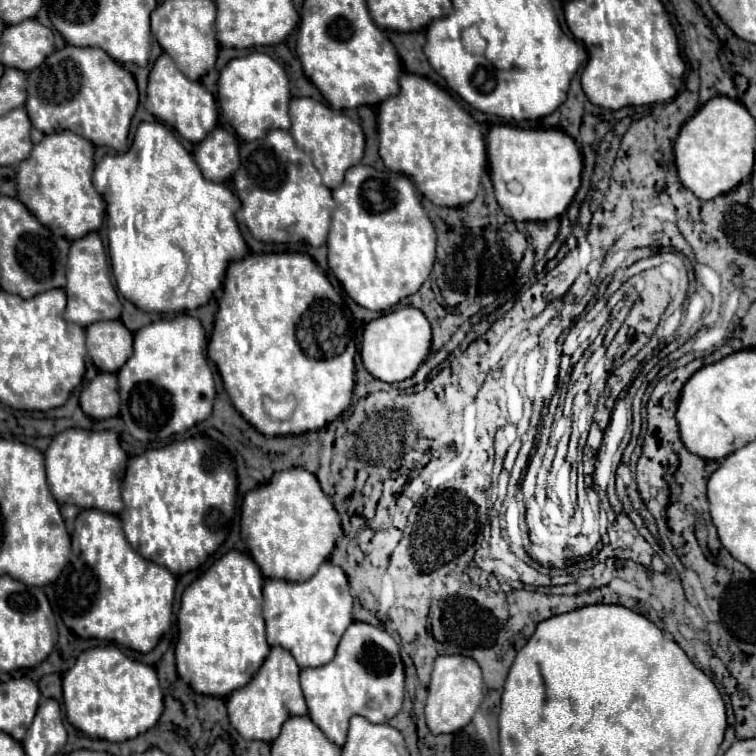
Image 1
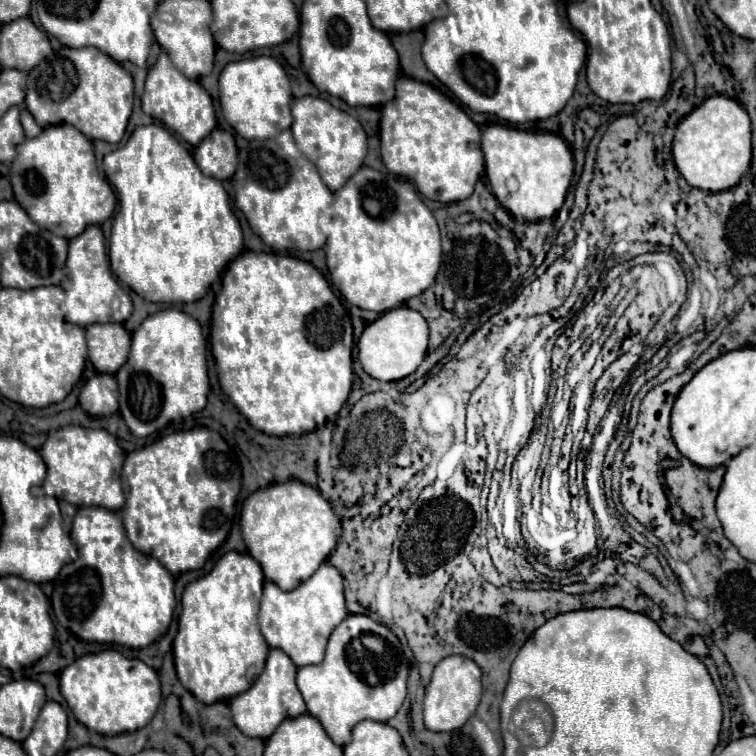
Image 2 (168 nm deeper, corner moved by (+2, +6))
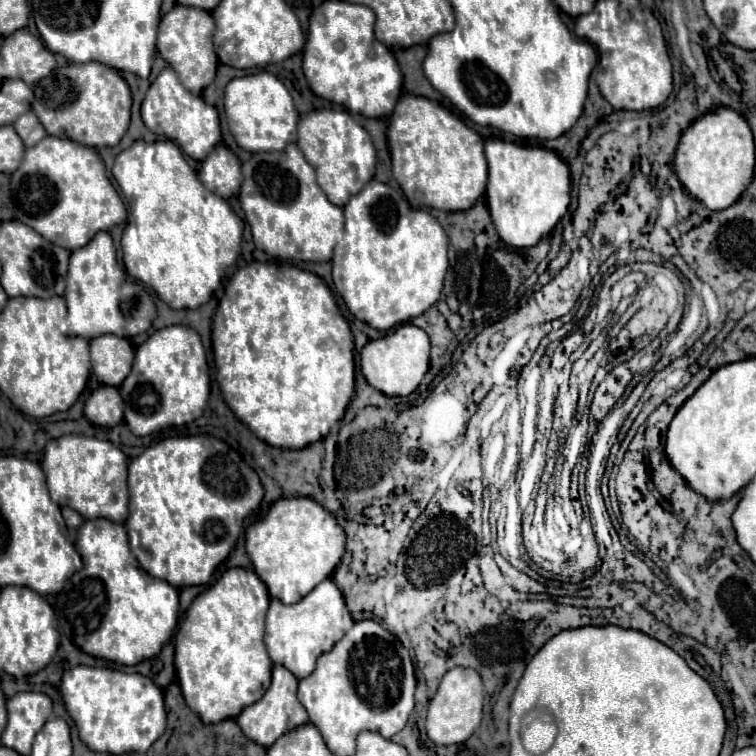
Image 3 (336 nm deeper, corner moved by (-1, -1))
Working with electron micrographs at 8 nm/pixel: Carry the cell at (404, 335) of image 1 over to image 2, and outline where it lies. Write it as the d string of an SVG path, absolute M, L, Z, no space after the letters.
M401 306L401 308L385 312L381 318L371 322L363 330L357 342L359 362L363 370L375 380L381 380L381 382L401 380L413 374L419 368L419 364L425 360L427 340L429 340L429 328L425 318L417 310Z

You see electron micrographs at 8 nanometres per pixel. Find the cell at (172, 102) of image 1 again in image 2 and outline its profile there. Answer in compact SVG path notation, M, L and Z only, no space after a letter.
M161 52L159 60L155 62L155 66L147 74L145 92L143 92L141 102L143 102L143 112L147 116L153 116L153 118L161 120L169 130L177 132L191 146L197 146L217 126L211 96L205 92L205 88L197 80L189 80L187 76L183 76L171 64L171 60L165 52Z

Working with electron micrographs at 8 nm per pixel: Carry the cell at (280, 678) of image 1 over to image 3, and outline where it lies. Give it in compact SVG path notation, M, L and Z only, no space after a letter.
M274 665L272 669L272 683L268 687L268 691L264 693L264 697L256 703L252 703L250 707L246 707L238 717L236 723L240 725L242 733L256 741L258 745L270 747L282 733L286 733L290 727L298 727L302 723L308 723L308 715L306 709L302 707L302 703L296 697L296 687L298 687L298 679L294 677L292 671L288 671L284 665Z

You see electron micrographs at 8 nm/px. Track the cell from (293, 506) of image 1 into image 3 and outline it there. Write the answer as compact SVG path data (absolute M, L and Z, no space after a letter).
M282 497L268 513L246 527L246 553L256 575L266 583L270 597L296 603L320 581L328 579L344 555L346 535L320 503L310 497Z

